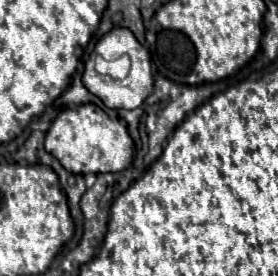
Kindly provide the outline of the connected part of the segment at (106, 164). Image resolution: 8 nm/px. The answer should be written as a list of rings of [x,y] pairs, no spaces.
[[[82,104],[62,110],[46,132],[44,148],[74,174],[122,172],[134,160],[134,140],[130,138],[124,122],[112,120],[96,104]]]

